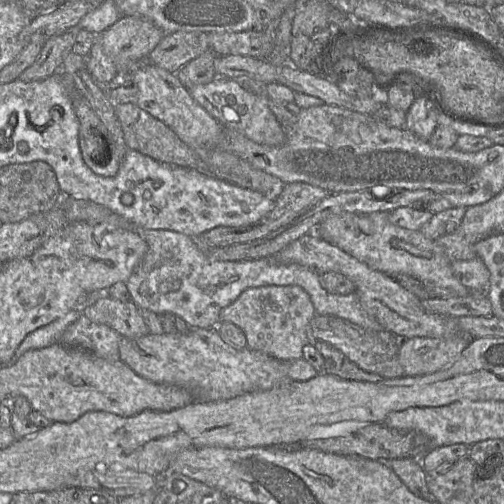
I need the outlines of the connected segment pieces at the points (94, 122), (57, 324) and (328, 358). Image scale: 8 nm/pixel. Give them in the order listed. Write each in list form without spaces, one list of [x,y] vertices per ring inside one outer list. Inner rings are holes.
[[[63,72],[61,75],[80,123],[79,145],[83,160],[94,173],[100,176],[116,175],[122,159],[118,155],[113,135],[88,101],[77,92],[73,79]]]
[[[81,308],[72,309],[62,317],[27,335],[7,365],[14,364],[19,357],[28,350],[41,349],[58,343],[64,331],[74,323],[80,315]]]
[[[324,341],[314,342],[324,358],[324,372],[344,380],[377,383],[384,380],[381,375],[361,369],[351,362],[341,351]]]

